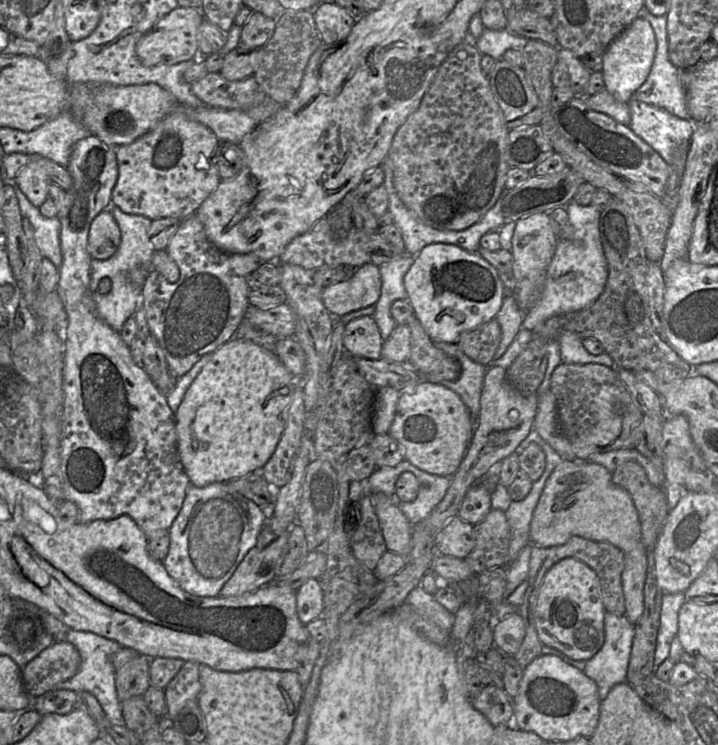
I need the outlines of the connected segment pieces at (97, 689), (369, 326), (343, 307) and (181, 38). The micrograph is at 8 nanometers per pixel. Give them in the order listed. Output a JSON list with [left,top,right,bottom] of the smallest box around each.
[[57,629,124,726],[343,316,383,359],[322,263,381,317],[135,6,204,67]]

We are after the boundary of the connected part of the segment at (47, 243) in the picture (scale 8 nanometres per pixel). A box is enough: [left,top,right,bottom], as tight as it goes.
[14,184,63,269]

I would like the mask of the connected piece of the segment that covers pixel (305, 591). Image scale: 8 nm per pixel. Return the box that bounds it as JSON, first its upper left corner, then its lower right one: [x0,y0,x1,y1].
[297,578,325,625]

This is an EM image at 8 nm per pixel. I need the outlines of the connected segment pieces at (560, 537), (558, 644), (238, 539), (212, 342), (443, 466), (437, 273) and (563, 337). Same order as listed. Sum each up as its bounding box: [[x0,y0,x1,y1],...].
[[529,459,646,625],[533,557,604,661],[162,482,267,597],[141,214,264,378],[389,379,475,477],[404,245,506,344],[557,332,615,368]]

